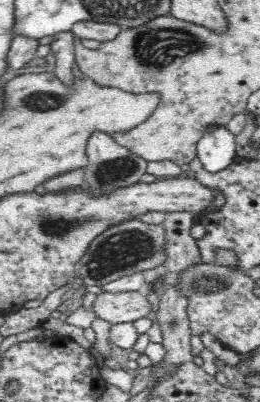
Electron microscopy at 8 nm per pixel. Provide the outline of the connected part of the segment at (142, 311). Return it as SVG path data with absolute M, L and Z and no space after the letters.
M97 291L97 297L91 309L100 318L109 324L130 322L145 318L151 305L145 299L145 291L110 292Z

